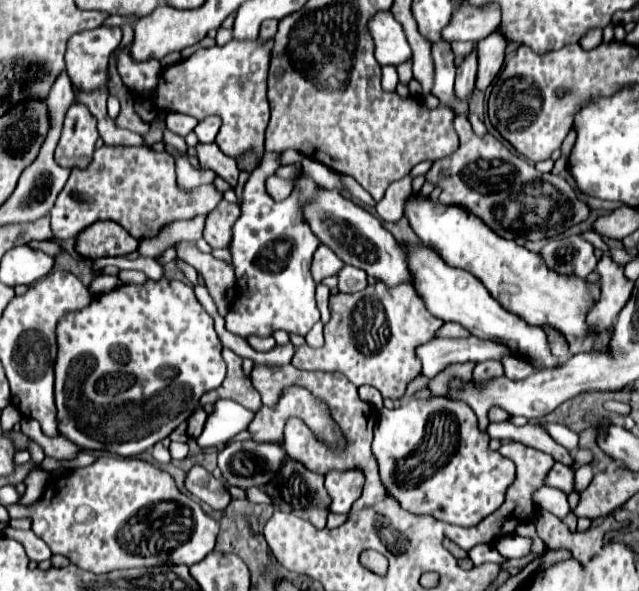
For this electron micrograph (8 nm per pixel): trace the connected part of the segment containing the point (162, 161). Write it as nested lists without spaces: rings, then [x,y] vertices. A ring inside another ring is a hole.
[[[107,147],[95,151],[93,165],[87,171],[71,171],[67,185],[59,193],[53,209],[51,209],[51,231],[55,239],[73,239],[79,231],[89,227],[95,221],[111,219],[119,223],[129,235],[135,239],[153,237],[159,229],[177,219],[191,219],[197,215],[209,215],[223,199],[223,193],[215,185],[199,187],[199,191],[183,193],[175,183],[175,157],[163,153],[155,153],[151,147]]]

